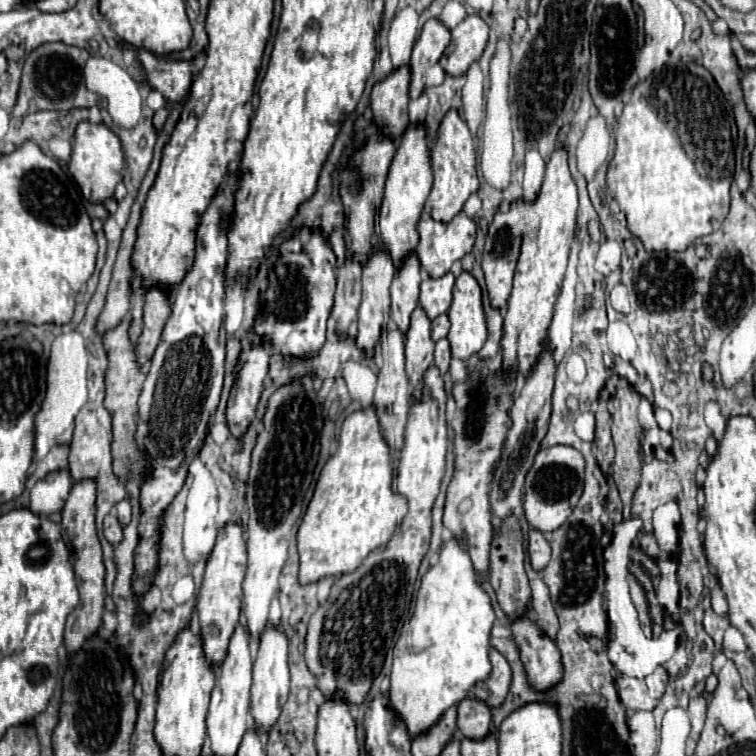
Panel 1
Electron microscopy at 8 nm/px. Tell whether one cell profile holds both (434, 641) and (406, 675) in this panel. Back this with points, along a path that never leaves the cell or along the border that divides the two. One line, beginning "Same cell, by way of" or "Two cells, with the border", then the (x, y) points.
Same cell, by way of (429, 671)

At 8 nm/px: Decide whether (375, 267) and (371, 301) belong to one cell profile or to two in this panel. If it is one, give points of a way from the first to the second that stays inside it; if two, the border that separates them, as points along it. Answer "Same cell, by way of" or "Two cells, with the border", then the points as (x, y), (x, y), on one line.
Same cell, by way of (377, 285)

